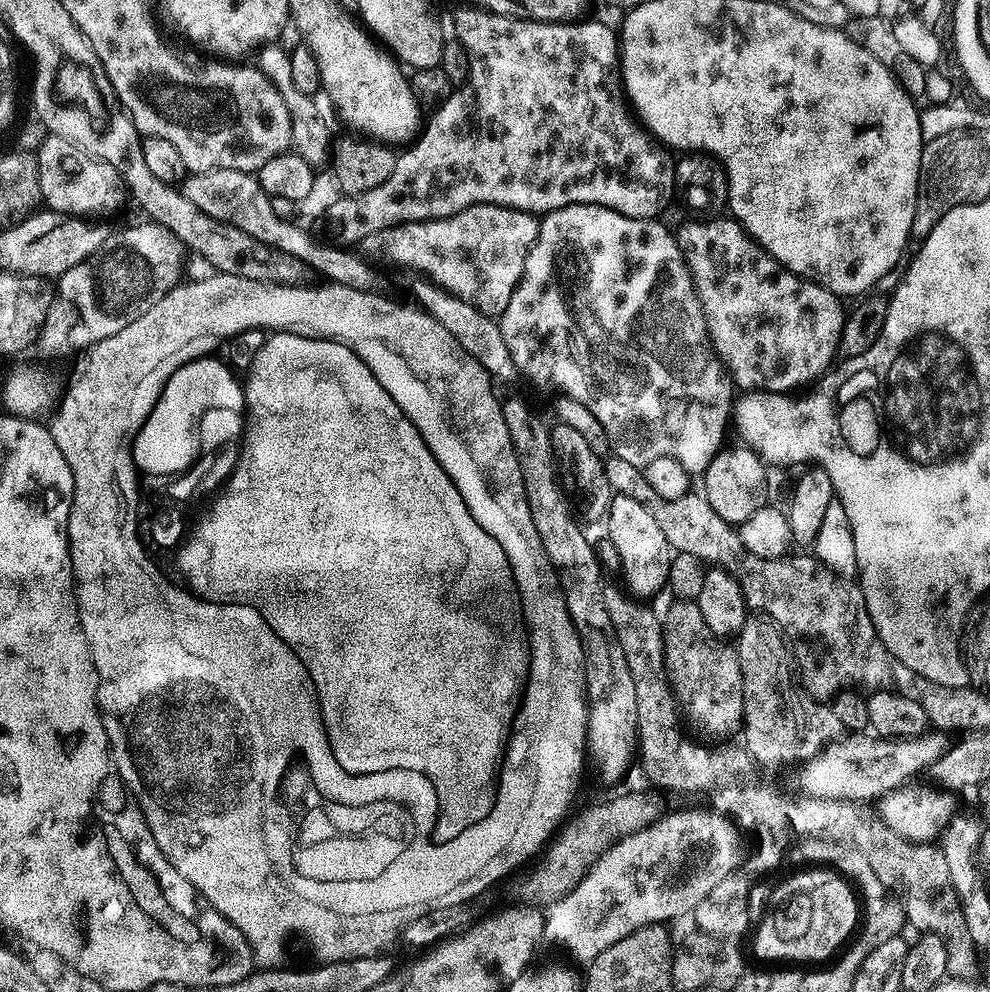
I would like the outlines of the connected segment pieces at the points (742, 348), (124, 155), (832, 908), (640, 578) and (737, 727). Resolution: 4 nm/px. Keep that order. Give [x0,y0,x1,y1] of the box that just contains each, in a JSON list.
[[675,216,846,394],[84,120,314,288],[782,874,862,964],[606,495,674,598],[662,600,744,736]]

